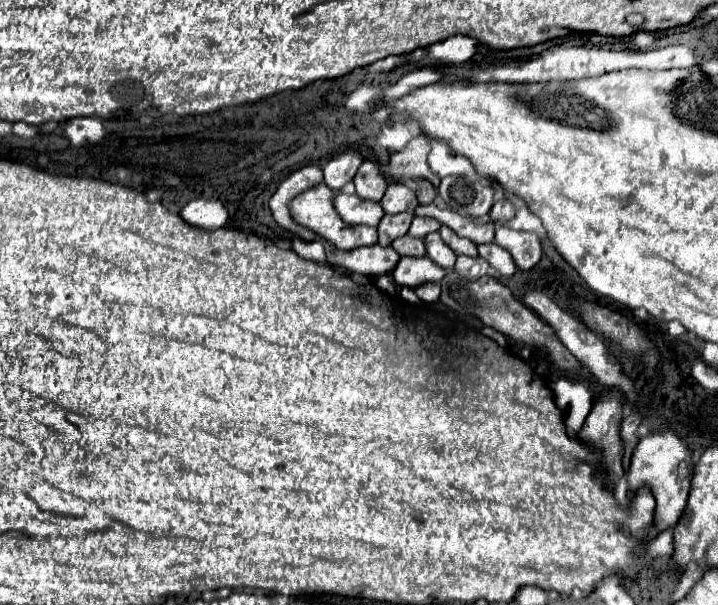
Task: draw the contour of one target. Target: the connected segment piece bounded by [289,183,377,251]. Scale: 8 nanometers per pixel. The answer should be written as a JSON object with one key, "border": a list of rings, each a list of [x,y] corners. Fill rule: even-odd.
{"border":[[[323,183],[317,185],[317,187],[313,187],[313,189],[307,189],[301,195],[297,195],[297,199],[293,199],[293,203],[289,207],[291,207],[293,219],[299,225],[309,227],[317,235],[321,235],[323,239],[327,239],[329,243],[333,243],[337,249],[349,251],[349,249],[357,249],[357,247],[363,247],[363,245],[375,245],[377,243],[377,227],[365,227],[365,225],[351,227],[351,225],[347,225],[347,223],[341,221],[341,217],[333,209],[333,191],[329,191]]]}

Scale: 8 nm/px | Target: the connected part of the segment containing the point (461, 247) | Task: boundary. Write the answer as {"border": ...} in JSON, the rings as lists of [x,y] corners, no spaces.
{"border":[[[441,225],[439,229],[441,239],[457,253],[457,255],[469,255],[469,257],[477,257],[477,245],[473,245],[469,239],[457,237],[457,233],[453,233],[453,229]]]}

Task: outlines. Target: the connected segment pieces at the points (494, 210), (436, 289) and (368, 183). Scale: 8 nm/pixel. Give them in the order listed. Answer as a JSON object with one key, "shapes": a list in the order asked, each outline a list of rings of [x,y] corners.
{"shapes":[[[[501,199],[501,201],[497,201],[497,203],[491,207],[491,211],[489,211],[489,221],[493,221],[493,223],[509,221],[509,219],[513,219],[513,215],[515,215],[515,207],[511,205],[511,201],[509,201],[509,199]]],[[[427,283],[427,285],[419,285],[419,287],[415,289],[415,293],[417,293],[417,297],[419,297],[421,301],[425,301],[425,303],[435,303],[435,301],[439,301],[441,287],[439,287],[439,283]]],[[[363,161],[353,183],[355,183],[355,193],[361,199],[373,201],[373,203],[381,201],[381,197],[387,189],[387,181],[385,181],[385,177],[379,171],[379,165],[375,161]]]]}

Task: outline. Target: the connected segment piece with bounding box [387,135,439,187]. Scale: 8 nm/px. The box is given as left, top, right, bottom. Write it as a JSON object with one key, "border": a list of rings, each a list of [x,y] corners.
{"border":[[[425,135],[411,139],[403,151],[393,153],[389,157],[387,173],[399,183],[427,179],[427,181],[431,181],[433,187],[437,187],[439,177],[433,175],[429,171],[429,165],[427,165],[427,153],[429,151],[431,151],[431,145],[429,145],[429,139]]]}

